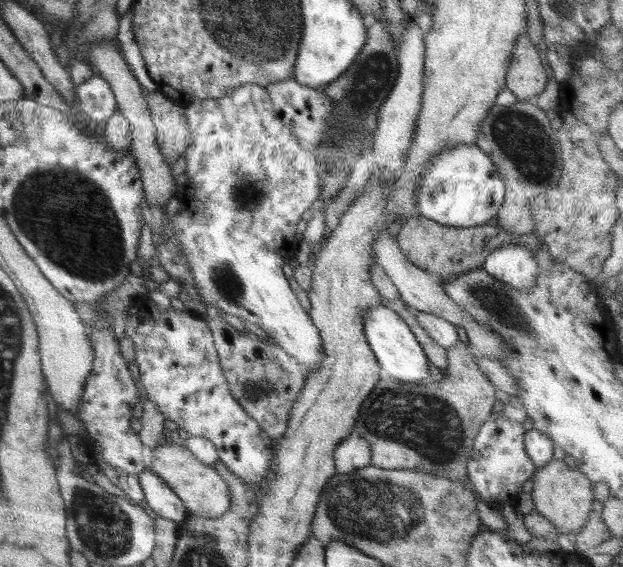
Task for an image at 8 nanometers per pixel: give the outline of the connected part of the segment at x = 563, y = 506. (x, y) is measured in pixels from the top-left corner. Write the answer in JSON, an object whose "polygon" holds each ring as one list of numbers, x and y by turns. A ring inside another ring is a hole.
{"polygon":[[552,459,546,466,538,467,534,472,535,485,531,496,534,510,554,524,557,532,575,536,589,518,594,502,593,482,579,470,570,468,566,463]]}

